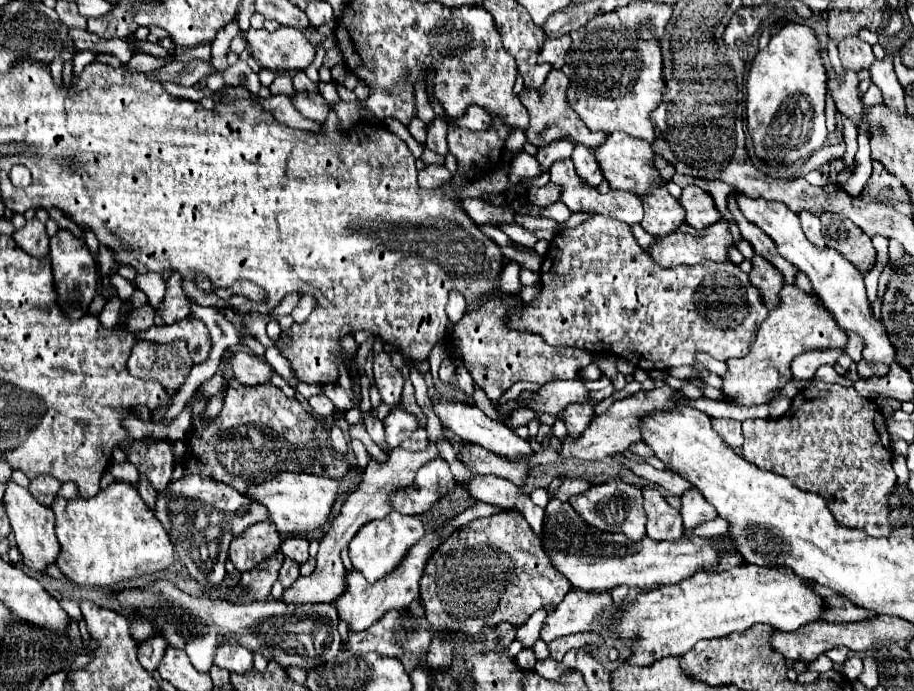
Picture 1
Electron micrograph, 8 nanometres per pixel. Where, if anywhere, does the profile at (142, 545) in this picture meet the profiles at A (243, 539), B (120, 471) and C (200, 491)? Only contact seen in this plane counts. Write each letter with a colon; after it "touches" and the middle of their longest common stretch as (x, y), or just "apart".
A: apart
B: touches (126, 481)
C: touches (166, 533)

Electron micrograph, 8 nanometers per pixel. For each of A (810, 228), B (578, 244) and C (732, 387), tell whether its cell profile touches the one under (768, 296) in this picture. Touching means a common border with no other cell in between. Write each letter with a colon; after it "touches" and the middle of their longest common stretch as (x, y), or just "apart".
A: apart
B: touches (758, 291)
C: touches (778, 298)

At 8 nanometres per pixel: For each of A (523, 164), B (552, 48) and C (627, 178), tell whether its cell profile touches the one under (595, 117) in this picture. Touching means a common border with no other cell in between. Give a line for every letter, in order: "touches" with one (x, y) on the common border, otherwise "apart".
A: apart
B: touches (566, 51)
C: touches (630, 136)

